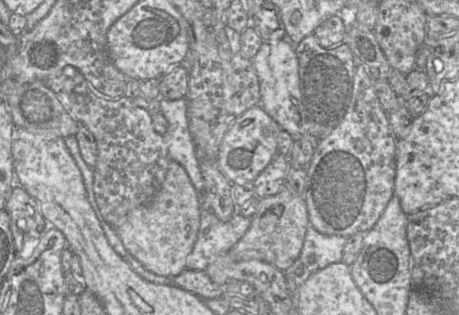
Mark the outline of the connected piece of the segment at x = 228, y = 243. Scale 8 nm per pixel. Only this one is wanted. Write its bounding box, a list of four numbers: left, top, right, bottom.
[186,208,251,271]

